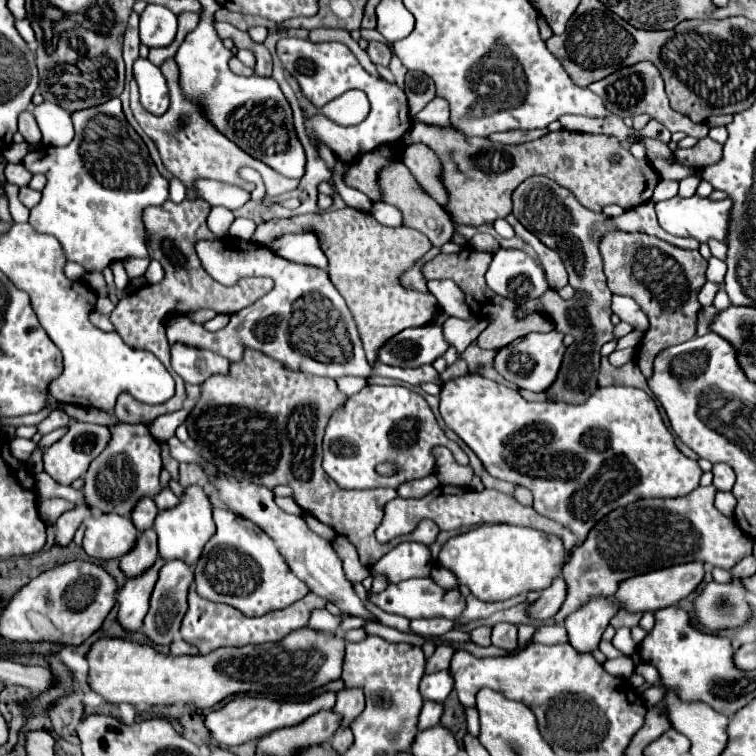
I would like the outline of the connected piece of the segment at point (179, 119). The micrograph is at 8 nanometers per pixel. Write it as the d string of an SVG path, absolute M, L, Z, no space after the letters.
M175 58L165 60L161 64L161 72L163 72L163 76L165 76L165 80L169 84L169 92L171 92L171 106L169 106L169 110L163 116L155 116L155 114L147 112L141 106L141 102L139 102L139 92L137 92L135 84L131 86L131 110L133 110L133 116L139 122L139 126L145 130L145 134L157 144L159 154L163 158L163 164L167 166L167 170L175 178L179 178L185 186L191 186L197 178L223 180L223 182L231 182L231 184L237 184L237 186L253 192L255 184L245 182L239 176L239 170L243 166L249 166L249 168L255 168L261 174L265 186L267 186L267 194L269 196L279 196L279 194L291 192L291 190L295 190L299 186L299 180L285 178L279 172L275 172L273 168L269 168L267 164L263 164L261 160L257 160L253 156L247 156L247 152L243 152L227 136L223 136L209 122L209 118L197 118L197 104L187 100L183 90L181 90L181 86L179 86L179 68L177 68Z

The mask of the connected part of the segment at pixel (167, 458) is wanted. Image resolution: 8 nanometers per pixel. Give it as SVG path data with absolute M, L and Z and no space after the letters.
M159 441L159 443L161 445L161 457L164 468L169 471L173 480L179 481L179 462L172 458L172 456L170 455L170 450L167 442Z

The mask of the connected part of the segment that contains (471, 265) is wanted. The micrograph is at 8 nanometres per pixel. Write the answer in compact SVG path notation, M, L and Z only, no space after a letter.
M467 248L465 252L461 254L444 254L440 253L437 258L432 259L423 267L423 275L427 280L433 279L446 279L453 280L465 294L467 298L467 304L471 306L471 312L475 316L483 316L483 318L493 318L493 322L479 334L477 338L477 344L479 348L503 348L507 344L511 344L513 340L525 336L525 334L531 334L531 332L551 332L553 330L553 324L541 316L541 314L531 314L523 320L517 320L515 318L515 308L517 304L511 302L511 300L503 300L501 296L495 296L487 284L485 284L485 272L491 264L491 254L489 252L477 252L473 248Z

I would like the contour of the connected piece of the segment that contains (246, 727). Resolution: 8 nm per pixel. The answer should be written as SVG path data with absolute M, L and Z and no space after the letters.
M321 692L319 696L307 698L307 700L273 700L273 698L265 698L265 696L251 696L251 694L237 694L233 696L223 708L213 710L207 714L205 724L213 734L213 740L219 746L239 746L245 744L249 740L257 740L263 734L273 732L275 728L285 728L291 724L299 724L303 722L307 716L319 712L319 710L327 710L335 706L335 692Z

